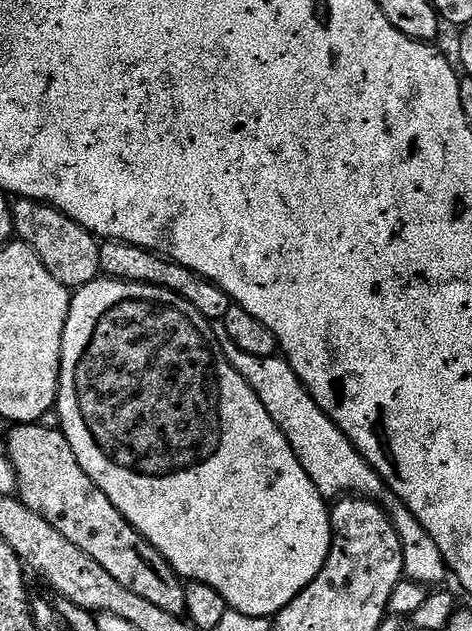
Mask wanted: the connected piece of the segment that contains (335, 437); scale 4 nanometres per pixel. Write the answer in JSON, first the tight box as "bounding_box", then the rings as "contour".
{"bounding_box":[218,330,448,584],"contour":[[[224,330],[218,331],[218,344],[226,355],[226,360],[244,376],[256,397],[260,397],[264,409],[268,409],[268,417],[276,421],[288,445],[292,445],[300,465],[304,465],[304,473],[308,473],[308,477],[321,495],[342,497],[347,493],[357,493],[359,496],[374,500],[378,506],[386,510],[386,516],[392,521],[402,542],[405,578],[412,580],[413,583],[445,584],[442,582],[448,579],[448,568],[428,529],[424,529],[424,525],[416,521],[412,509],[408,509],[408,505],[404,505],[400,497],[396,497],[396,493],[390,491],[386,482],[372,469],[369,461],[355,449],[349,437],[326,416],[320,405],[316,405],[316,401],[296,377],[296,373],[285,358],[252,357],[252,353],[244,353],[244,349],[240,349],[236,341],[232,341],[232,337],[228,337]]]}

